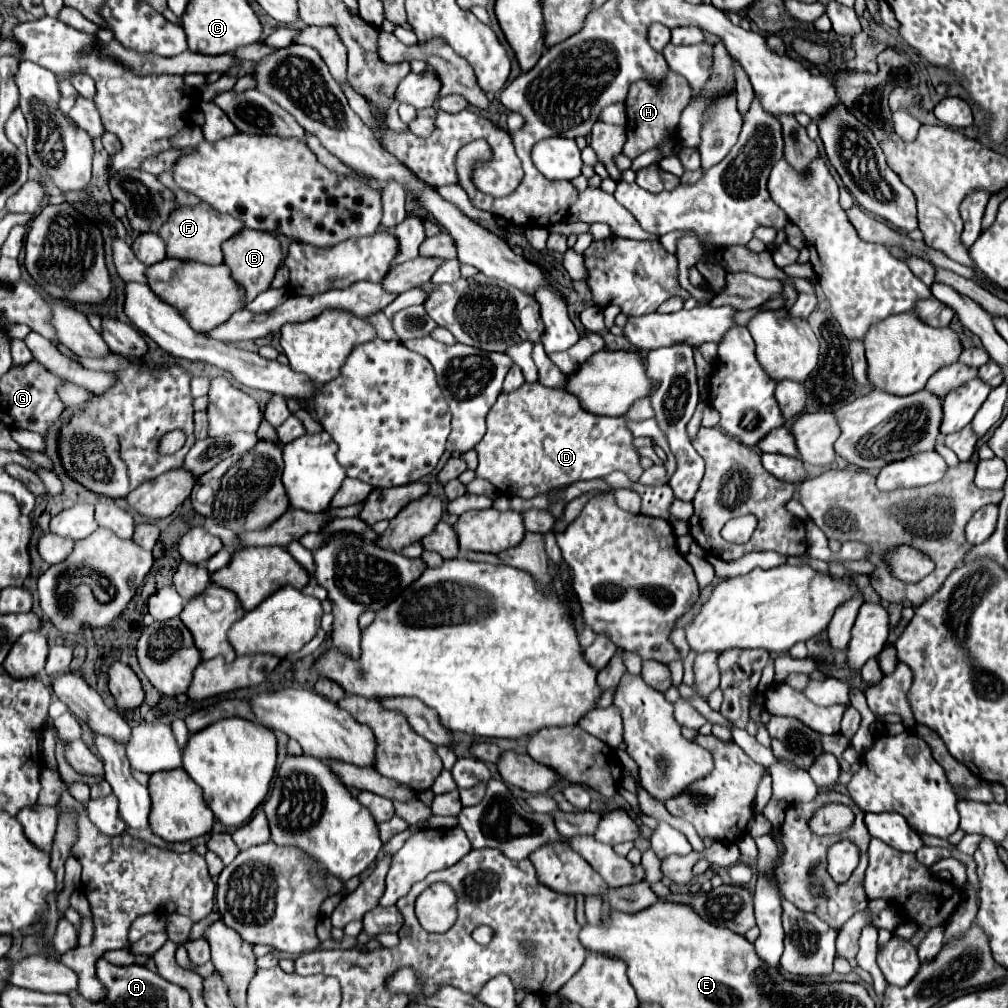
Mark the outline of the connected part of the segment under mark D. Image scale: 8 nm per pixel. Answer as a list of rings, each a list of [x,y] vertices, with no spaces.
[[[524,383],[520,389],[512,393],[500,393],[498,401],[494,403],[494,407],[486,417],[486,425],[488,431],[484,439],[476,445],[478,451],[476,477],[490,481],[504,495],[518,495],[522,499],[532,499],[556,487],[564,487],[574,481],[606,477],[614,471],[626,473],[628,479],[636,483],[642,473],[638,451],[632,445],[634,437],[624,425],[624,419],[590,413],[582,409],[578,397],[568,391],[548,389],[540,383]]]

